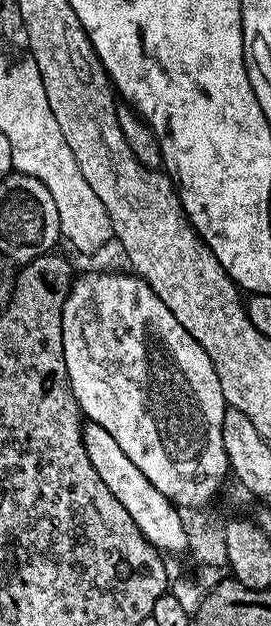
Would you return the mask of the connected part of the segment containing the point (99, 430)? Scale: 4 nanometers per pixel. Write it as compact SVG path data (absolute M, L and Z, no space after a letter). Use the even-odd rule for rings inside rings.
M88 420L81 429L83 443L91 465L98 472L99 479L110 488L111 495L126 508L140 533L144 535L160 552L179 553L185 550L191 541L190 532L186 531L178 508L132 463L131 459L120 450L119 443L103 427Z

